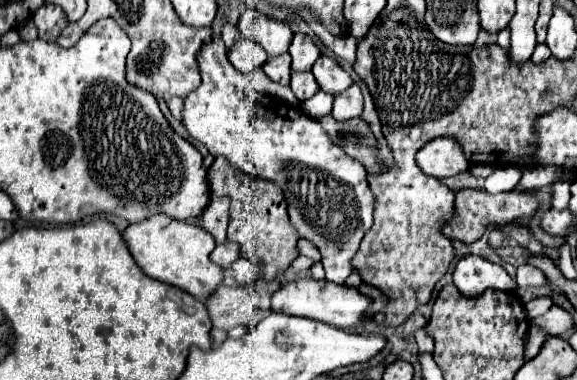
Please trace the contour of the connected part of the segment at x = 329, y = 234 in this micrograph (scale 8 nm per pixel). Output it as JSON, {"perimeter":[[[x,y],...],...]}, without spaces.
{"perimeter":[[[218,31],[208,45],[198,51],[198,69],[202,83],[184,99],[182,109],[182,125],[190,133],[192,139],[206,145],[206,149],[216,157],[222,155],[236,169],[248,175],[260,175],[282,187],[284,197],[288,201],[290,221],[300,233],[300,237],[312,241],[322,253],[322,265],[326,271],[326,281],[334,281],[342,285],[346,277],[352,273],[350,259],[358,251],[358,245],[366,231],[372,227],[372,209],[374,195],[368,187],[368,173],[362,163],[348,157],[342,147],[334,145],[326,131],[318,125],[316,119],[308,117],[302,109],[288,109],[280,101],[270,99],[268,95],[258,95],[248,85],[248,77],[236,71],[226,59],[226,47]]]}

